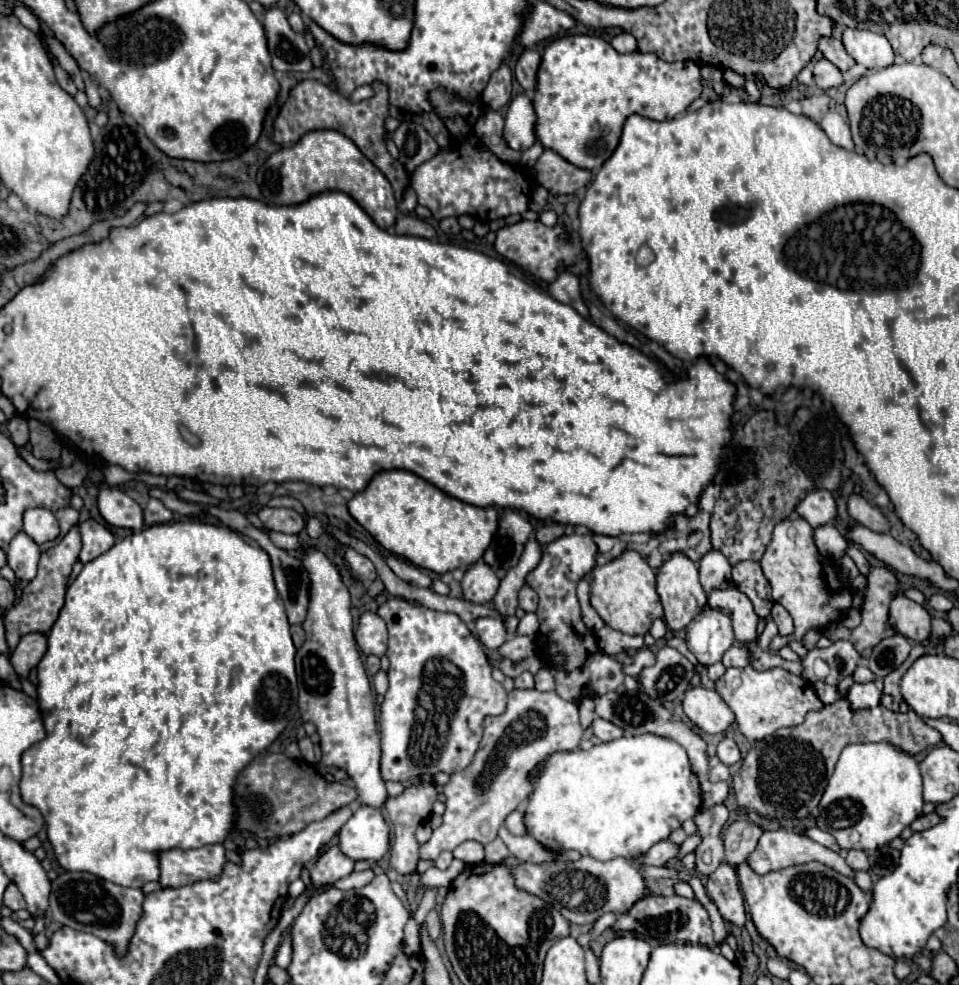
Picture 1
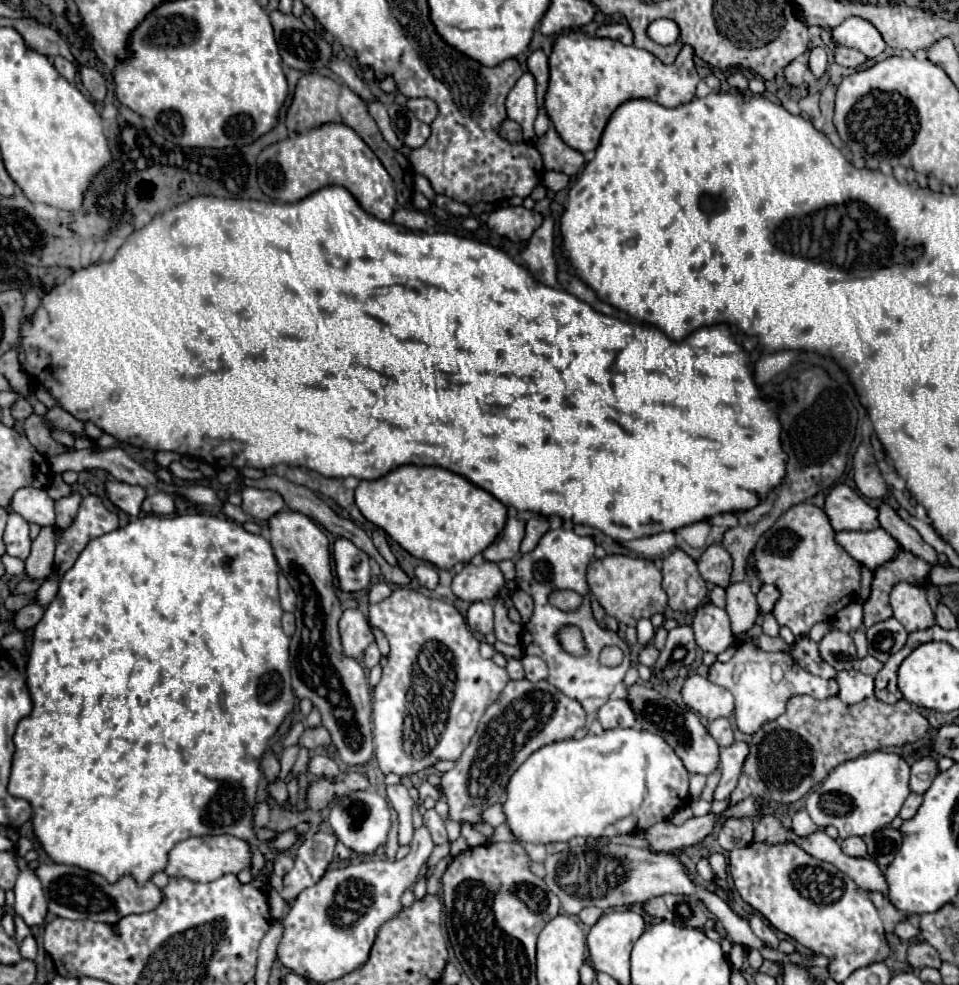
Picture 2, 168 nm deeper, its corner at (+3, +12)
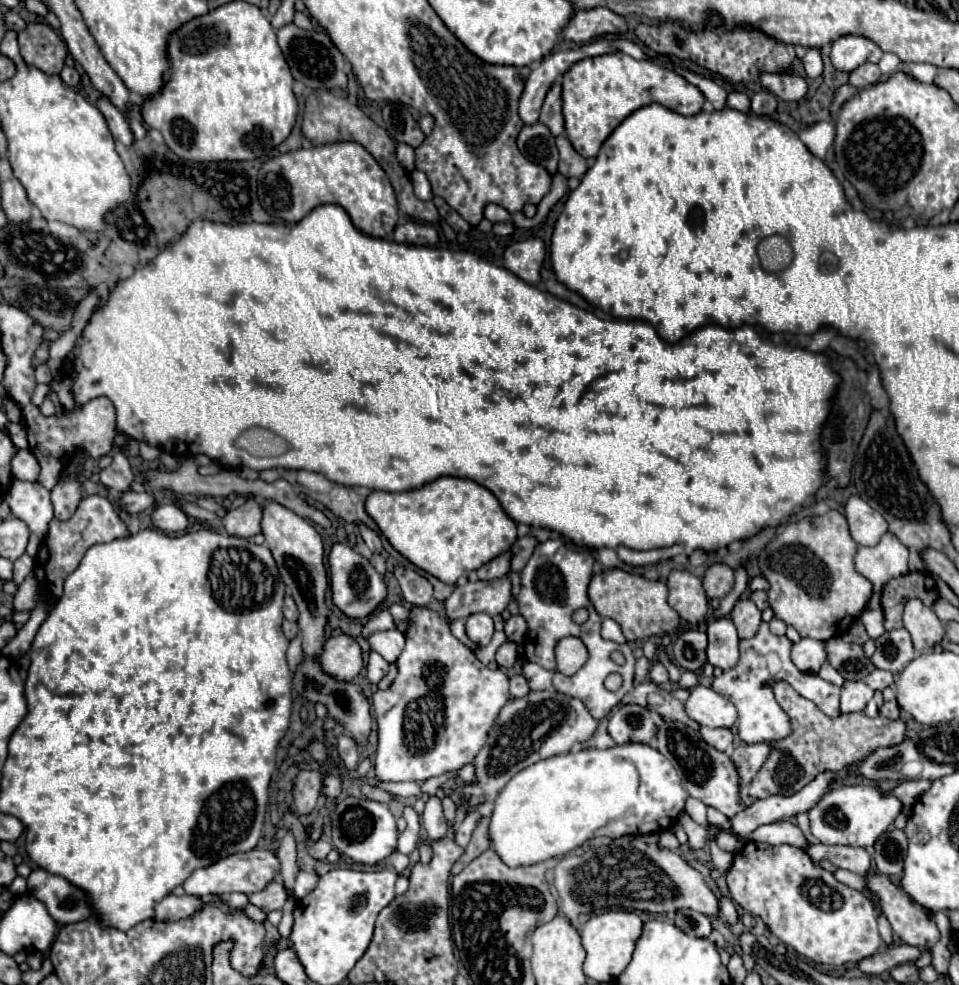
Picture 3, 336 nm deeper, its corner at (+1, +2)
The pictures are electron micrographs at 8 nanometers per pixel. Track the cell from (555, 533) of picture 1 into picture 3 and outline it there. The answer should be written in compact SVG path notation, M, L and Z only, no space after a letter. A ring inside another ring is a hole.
M527 534L527 536L519 538L519 540L513 544L513 548L511 548L511 552L513 552L511 570L521 572L523 566L527 564L527 560L531 558L531 554L533 554L533 550L535 550L537 544L539 544L539 540L537 540L535 536L529 536L529 534Z

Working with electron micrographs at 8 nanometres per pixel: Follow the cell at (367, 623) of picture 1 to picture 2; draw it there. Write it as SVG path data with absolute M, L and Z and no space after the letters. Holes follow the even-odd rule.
M357 608L343 612L339 620L339 636L341 636L343 652L351 658L359 658L365 652L365 648L371 642L375 642L369 628L369 620Z

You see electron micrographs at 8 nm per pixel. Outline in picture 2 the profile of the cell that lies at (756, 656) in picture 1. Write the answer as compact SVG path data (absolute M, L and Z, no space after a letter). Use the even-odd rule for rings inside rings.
M801 636L801 638L791 646L789 654L795 658L795 662L797 662L801 668L809 670L809 672L815 674L815 676L835 678L835 674L837 674L837 670L835 670L833 666L829 666L829 664L821 658L821 654L819 654L819 644L813 642L813 640L807 638L807 636Z

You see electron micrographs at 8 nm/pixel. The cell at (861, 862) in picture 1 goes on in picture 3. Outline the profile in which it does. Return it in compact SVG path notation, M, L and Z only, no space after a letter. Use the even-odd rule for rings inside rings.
M815 844L807 850L811 860L819 862L823 858L831 860L839 868L845 868L855 874L867 874L871 866L871 856L865 848L853 848L853 846L827 846L827 844Z

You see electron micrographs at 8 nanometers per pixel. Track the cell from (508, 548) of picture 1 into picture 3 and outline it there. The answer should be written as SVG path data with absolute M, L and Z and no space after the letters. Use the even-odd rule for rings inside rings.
M503 552L497 558L493 558L491 562L483 564L477 570L477 576L479 576L479 580L495 580L495 578L507 576L509 570L511 570L511 552Z

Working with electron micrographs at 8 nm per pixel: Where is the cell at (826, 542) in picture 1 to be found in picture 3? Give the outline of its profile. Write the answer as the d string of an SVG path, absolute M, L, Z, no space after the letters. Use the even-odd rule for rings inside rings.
M887 532L875 548L857 548L855 554L855 568L873 584L873 594L879 596L881 588L887 580L901 576L907 572L907 548Z

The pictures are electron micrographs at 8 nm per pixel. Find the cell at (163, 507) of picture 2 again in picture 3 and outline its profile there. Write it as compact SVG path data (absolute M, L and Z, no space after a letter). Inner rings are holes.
M163 504L151 512L151 522L163 532L181 532L187 528L187 514L175 504Z

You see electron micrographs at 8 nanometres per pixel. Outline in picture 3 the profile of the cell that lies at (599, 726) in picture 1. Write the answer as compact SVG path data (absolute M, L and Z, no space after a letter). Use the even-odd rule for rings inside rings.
M625 704L611 714L607 730L617 744L625 744L625 742L647 744L655 736L655 722L649 716L647 708Z

